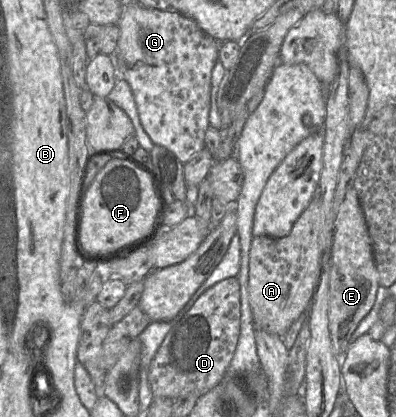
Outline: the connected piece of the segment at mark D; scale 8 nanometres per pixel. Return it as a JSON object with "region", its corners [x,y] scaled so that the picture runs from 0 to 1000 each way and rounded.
{"region":[[[581,664],[581,667],[571,667],[566,671],[558,671],[553,676],[548,676],[545,681],[540,681],[538,686],[533,686],[530,691],[525,691],[500,717],[497,722],[487,729],[487,734],[460,758],[460,760],[442,760],[434,770],[419,770],[419,772],[432,772],[434,775],[434,784],[429,789],[429,794],[422,799],[419,808],[414,811],[412,820],[407,823],[404,832],[399,835],[379,878],[376,878],[376,887],[374,887],[374,914],[379,921],[379,930],[384,935],[384,942],[389,947],[389,954],[429,954],[429,957],[447,957],[462,947],[500,947],[503,952],[510,952],[513,947],[518,947],[520,942],[525,942],[533,933],[538,933],[548,921],[553,921],[571,894],[571,887],[586,863],[586,856],[591,851],[596,830],[598,830],[598,820],[604,813],[604,801],[606,801],[606,760],[609,760],[609,722],[606,722],[606,683],[601,676],[601,669],[596,664]]]}

